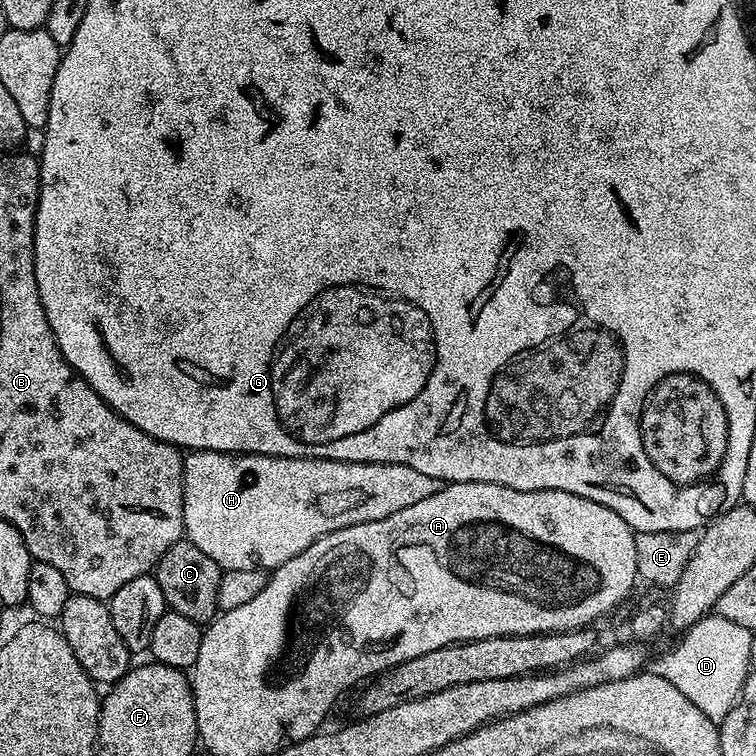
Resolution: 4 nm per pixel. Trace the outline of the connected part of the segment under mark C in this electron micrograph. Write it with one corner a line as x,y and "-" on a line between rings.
182,538
157,562
154,575
158,586
162,589
162,598
171,611
190,618
190,622
207,626
218,615
218,584
222,569
214,558
209,558
203,550
198,550
192,541

